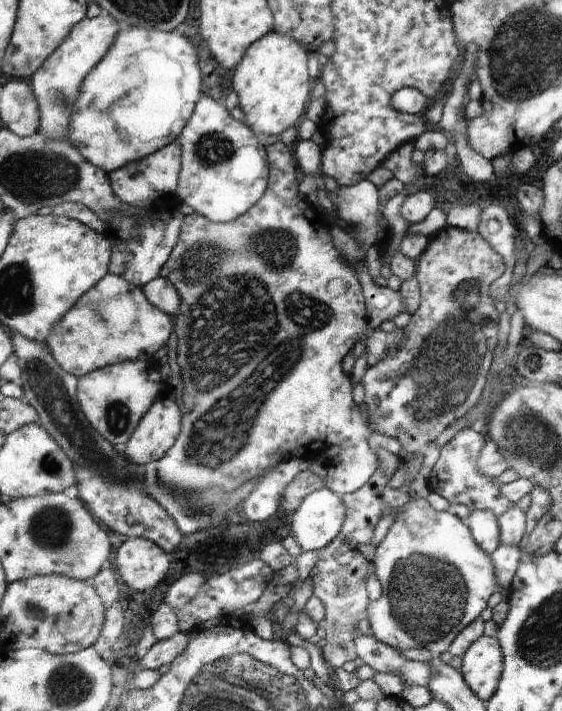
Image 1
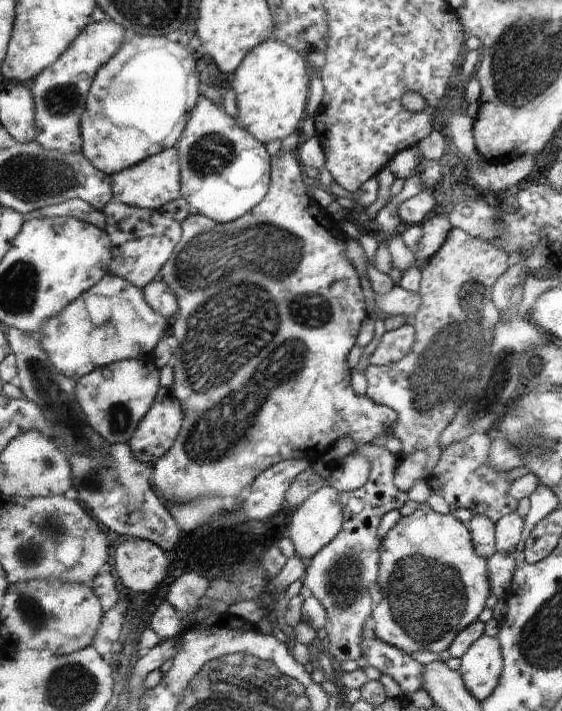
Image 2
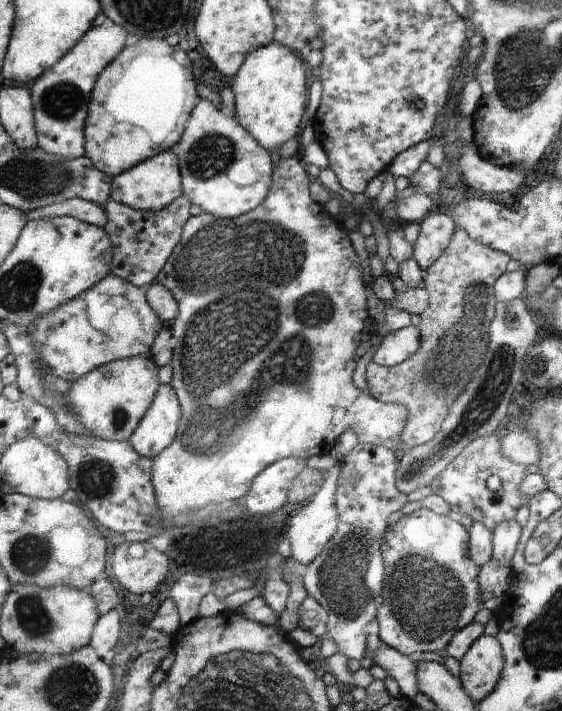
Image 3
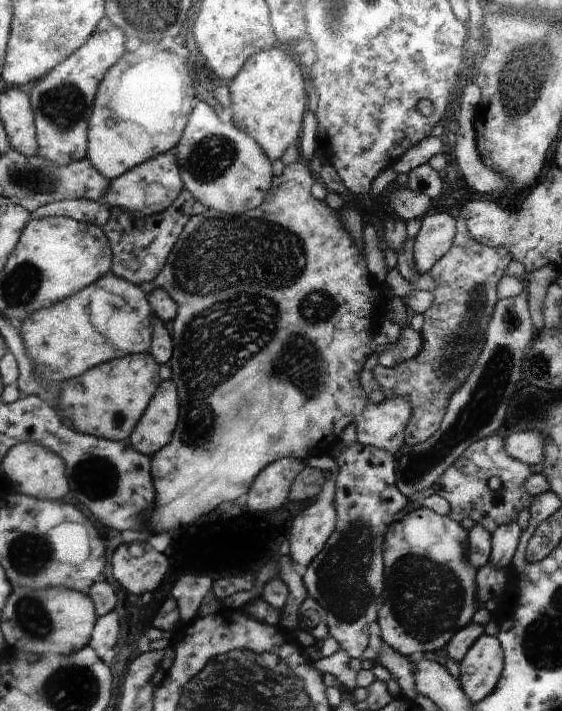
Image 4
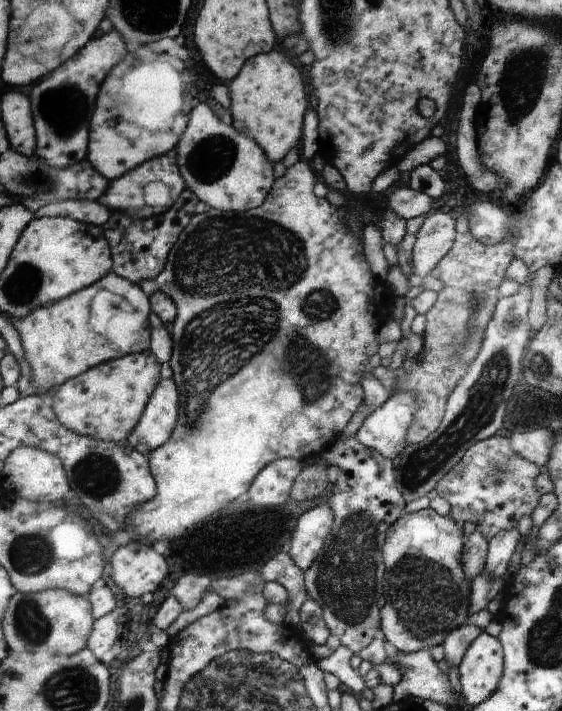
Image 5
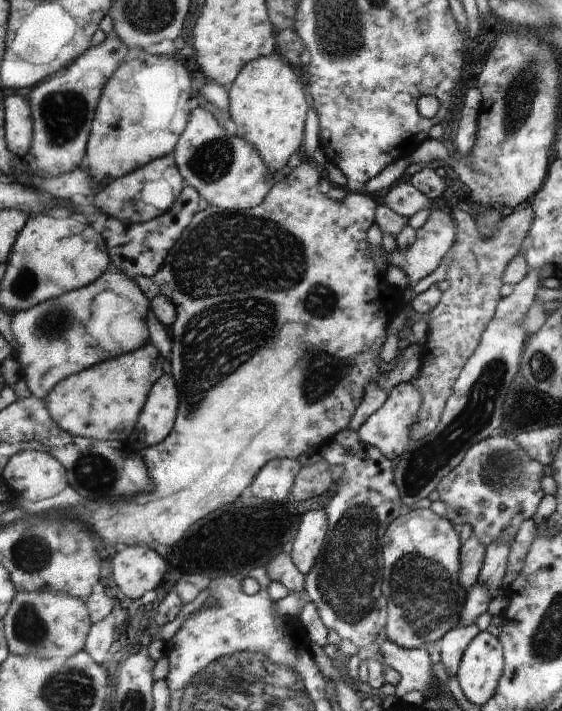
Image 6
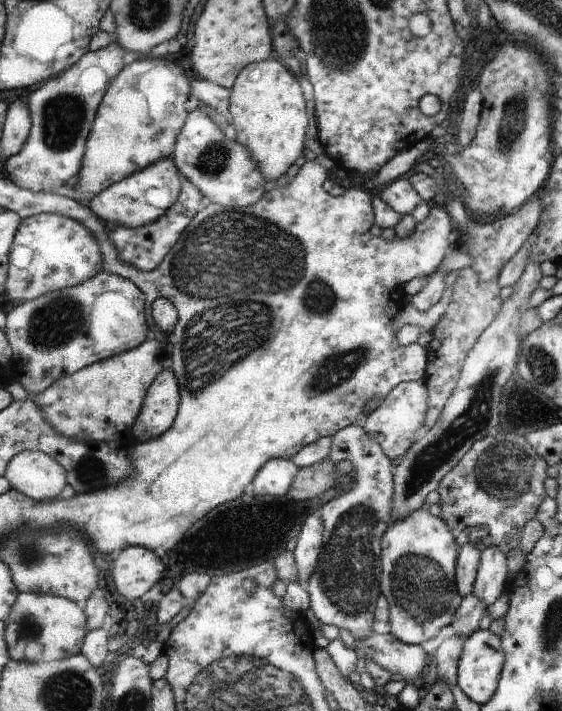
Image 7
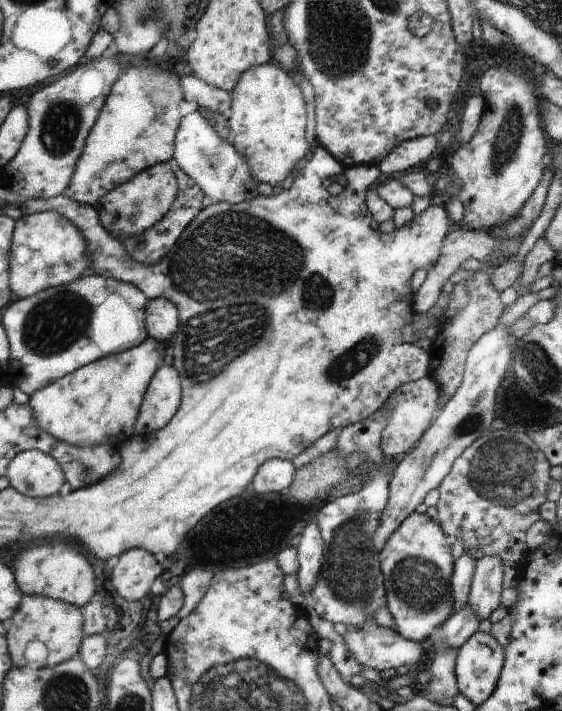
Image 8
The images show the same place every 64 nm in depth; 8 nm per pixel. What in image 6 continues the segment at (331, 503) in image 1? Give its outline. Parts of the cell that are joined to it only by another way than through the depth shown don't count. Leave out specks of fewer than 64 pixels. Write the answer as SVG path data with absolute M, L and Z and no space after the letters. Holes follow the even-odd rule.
M312 510L301 517L298 533L294 536L290 556L293 564L306 577L321 555L325 536L329 532L329 515L326 510Z

